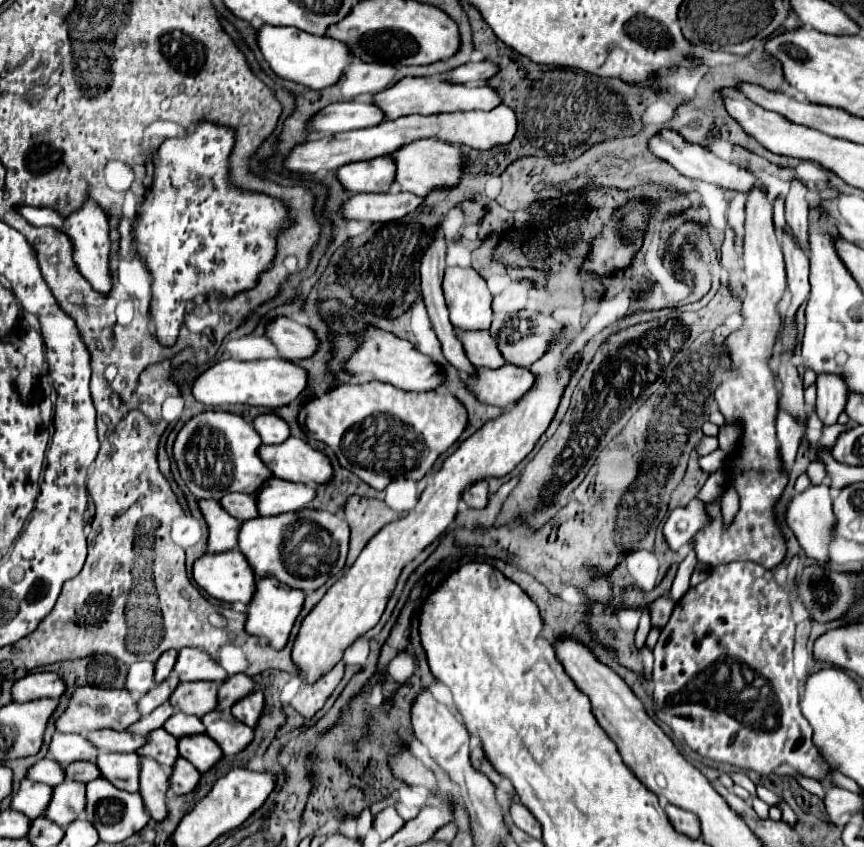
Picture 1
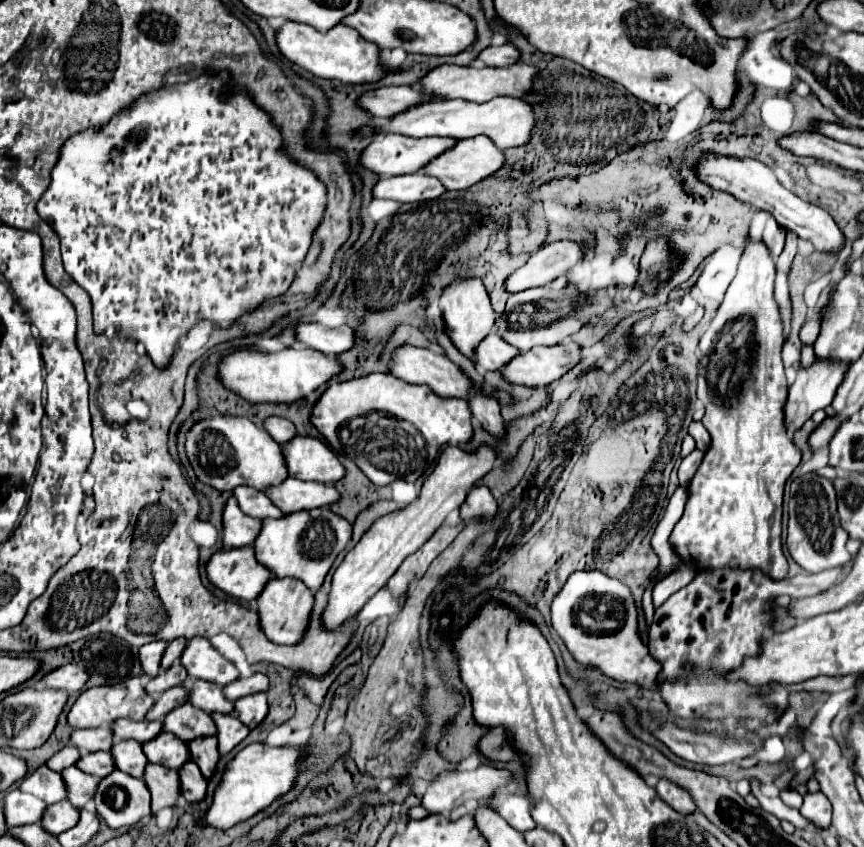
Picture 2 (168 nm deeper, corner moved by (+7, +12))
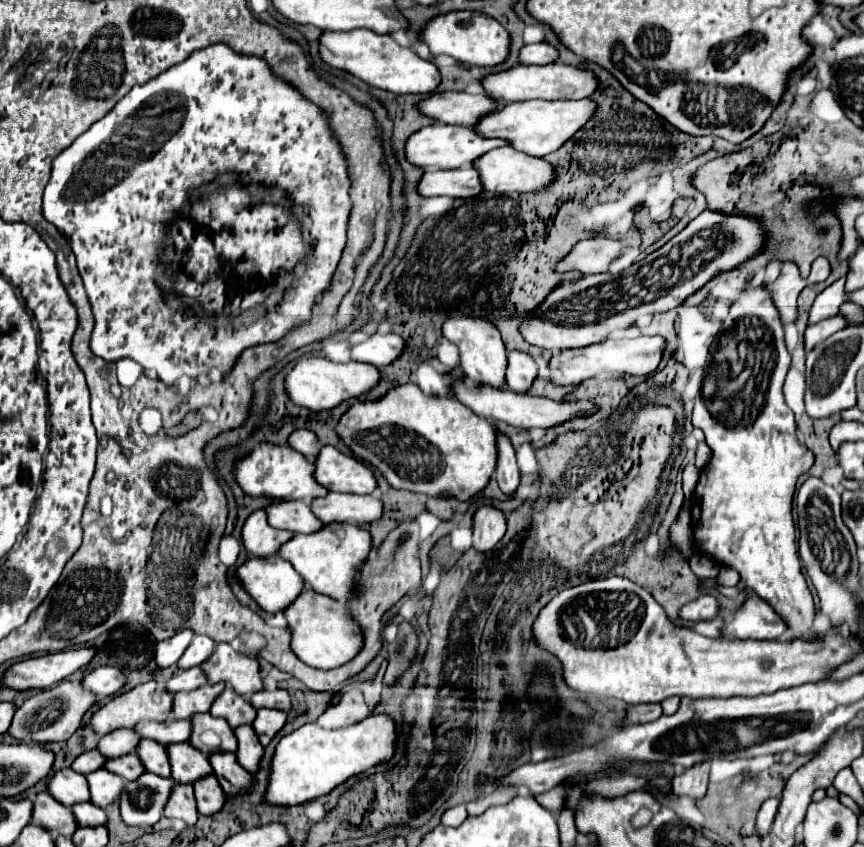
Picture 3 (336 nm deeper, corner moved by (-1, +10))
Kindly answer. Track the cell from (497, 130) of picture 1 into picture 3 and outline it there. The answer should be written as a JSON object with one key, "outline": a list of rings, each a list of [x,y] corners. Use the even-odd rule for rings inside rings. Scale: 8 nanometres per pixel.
{"outline":[[[530,100],[530,102],[510,102],[498,104],[492,112],[482,116],[474,130],[484,138],[502,138],[512,148],[526,152],[528,156],[546,156],[556,152],[568,138],[572,138],[592,116],[594,102],[584,100],[562,100],[562,102],[548,102],[548,100]]]}

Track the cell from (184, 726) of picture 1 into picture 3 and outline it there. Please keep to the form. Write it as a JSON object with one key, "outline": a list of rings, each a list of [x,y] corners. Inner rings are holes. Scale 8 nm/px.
{"outline":[[[208,712],[204,714],[192,714],[192,734],[190,734],[190,744],[198,748],[204,754],[212,752],[234,752],[238,746],[234,730],[226,724],[222,718],[214,718]]]}

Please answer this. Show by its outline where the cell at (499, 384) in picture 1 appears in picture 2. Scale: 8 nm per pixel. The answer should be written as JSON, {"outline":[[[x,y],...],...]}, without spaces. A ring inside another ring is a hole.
{"outline":[[[576,342],[556,346],[536,346],[516,356],[502,372],[510,384],[548,386],[562,378],[580,362],[580,346]]]}

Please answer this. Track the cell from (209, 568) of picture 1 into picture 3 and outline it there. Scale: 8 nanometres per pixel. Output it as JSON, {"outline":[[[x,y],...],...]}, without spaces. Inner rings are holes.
{"outline":[[[276,554],[264,558],[248,558],[244,564],[236,568],[236,578],[242,584],[242,588],[256,600],[256,604],[272,614],[280,612],[286,604],[290,604],[290,600],[294,600],[294,596],[298,596],[298,592],[304,588],[304,582],[296,574],[296,570]]]}

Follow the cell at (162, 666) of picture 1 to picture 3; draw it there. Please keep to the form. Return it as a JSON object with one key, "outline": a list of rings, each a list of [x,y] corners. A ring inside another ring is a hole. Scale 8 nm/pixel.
{"outline":[[[194,636],[192,644],[186,648],[182,658],[178,660],[178,668],[184,670],[184,668],[198,666],[206,660],[206,656],[210,656],[210,652],[214,652],[214,642],[208,636]]]}

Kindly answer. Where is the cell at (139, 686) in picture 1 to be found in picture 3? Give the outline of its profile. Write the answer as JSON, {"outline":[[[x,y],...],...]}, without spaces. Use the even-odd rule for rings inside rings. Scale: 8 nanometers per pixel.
{"outline":[[[182,630],[182,632],[174,634],[172,638],[158,642],[156,644],[156,664],[160,668],[174,666],[178,662],[178,656],[182,656],[182,652],[188,648],[192,638],[194,638],[194,632]]]}

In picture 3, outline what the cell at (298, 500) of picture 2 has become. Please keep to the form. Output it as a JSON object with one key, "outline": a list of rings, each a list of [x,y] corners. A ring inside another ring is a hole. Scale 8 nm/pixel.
{"outline":[[[328,492],[312,500],[312,512],[322,522],[354,522],[368,524],[382,516],[382,502],[376,496],[354,496],[342,492]]]}

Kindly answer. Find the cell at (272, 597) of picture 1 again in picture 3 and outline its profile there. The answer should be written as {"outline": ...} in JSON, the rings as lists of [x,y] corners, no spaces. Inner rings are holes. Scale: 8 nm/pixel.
{"outline":[[[304,588],[294,602],[290,602],[282,614],[288,620],[292,652],[312,668],[336,668],[352,660],[362,648],[362,636],[358,626],[350,618],[342,602]]]}

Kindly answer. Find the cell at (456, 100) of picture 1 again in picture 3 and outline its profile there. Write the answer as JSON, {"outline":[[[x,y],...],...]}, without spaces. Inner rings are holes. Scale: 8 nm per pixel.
{"outline":[[[560,62],[544,64],[544,66],[522,66],[516,64],[510,70],[494,72],[482,78],[484,94],[496,102],[516,102],[516,100],[580,100],[588,98],[596,90],[596,78],[588,70],[580,70],[574,66],[566,66]]]}

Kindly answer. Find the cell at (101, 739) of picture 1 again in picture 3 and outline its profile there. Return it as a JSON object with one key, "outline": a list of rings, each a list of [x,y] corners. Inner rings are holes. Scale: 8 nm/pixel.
{"outline":[[[166,720],[166,722],[138,722],[134,730],[142,738],[156,740],[158,744],[174,744],[186,742],[190,738],[190,722],[188,720]]]}

